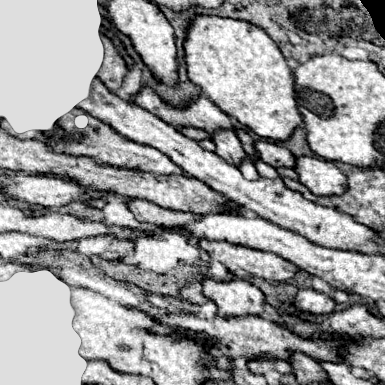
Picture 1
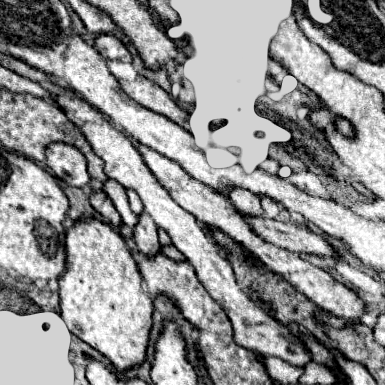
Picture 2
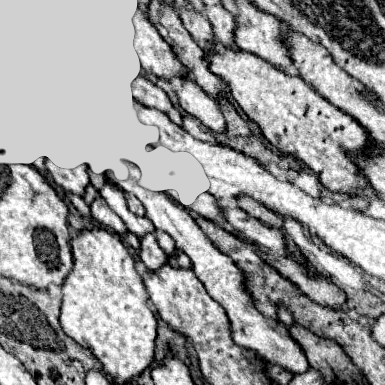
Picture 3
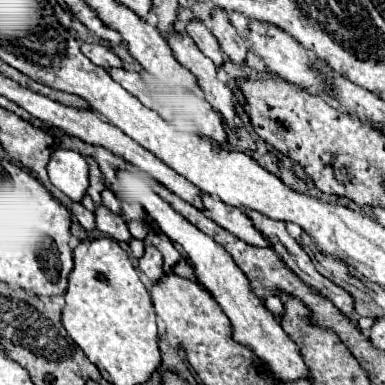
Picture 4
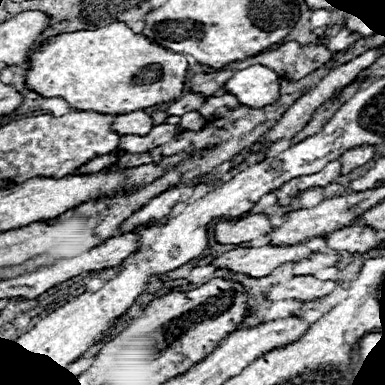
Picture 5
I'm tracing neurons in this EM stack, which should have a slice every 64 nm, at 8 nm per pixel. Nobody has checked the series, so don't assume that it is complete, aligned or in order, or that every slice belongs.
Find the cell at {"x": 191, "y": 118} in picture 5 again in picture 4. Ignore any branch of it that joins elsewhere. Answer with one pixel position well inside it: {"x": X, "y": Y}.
{"x": 132, "y": 211}

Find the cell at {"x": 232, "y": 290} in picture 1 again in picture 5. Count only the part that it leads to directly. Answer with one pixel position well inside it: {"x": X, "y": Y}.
{"x": 246, "y": 228}

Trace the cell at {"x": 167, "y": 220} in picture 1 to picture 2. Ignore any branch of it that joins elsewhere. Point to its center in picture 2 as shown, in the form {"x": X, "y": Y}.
{"x": 249, "y": 203}

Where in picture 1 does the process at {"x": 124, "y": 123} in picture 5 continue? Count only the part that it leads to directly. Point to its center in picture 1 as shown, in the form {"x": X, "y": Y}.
{"x": 226, "y": 144}

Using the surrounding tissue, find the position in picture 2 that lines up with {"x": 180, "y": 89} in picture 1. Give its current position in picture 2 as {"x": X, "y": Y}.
{"x": 165, "y": 293}

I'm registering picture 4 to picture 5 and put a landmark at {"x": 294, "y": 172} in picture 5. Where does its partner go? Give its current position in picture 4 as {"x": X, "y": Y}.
{"x": 133, "y": 108}

